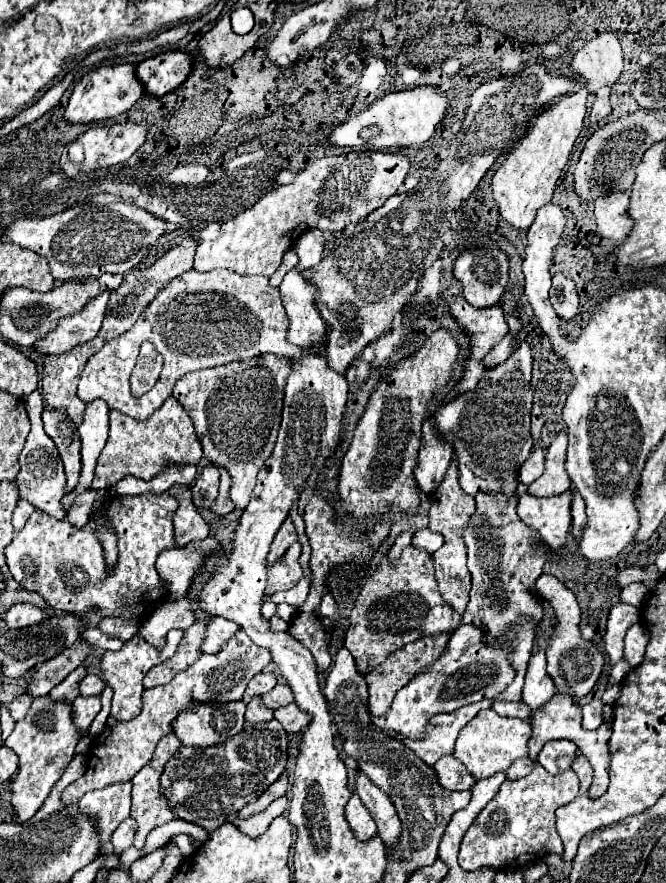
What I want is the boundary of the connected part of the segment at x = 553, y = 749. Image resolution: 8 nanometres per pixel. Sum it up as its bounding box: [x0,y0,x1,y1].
[538,741,578,773]

